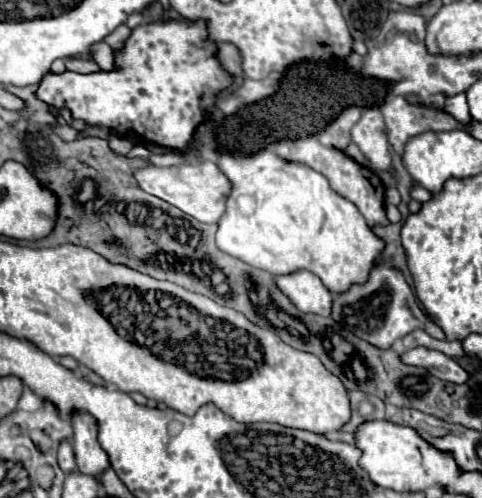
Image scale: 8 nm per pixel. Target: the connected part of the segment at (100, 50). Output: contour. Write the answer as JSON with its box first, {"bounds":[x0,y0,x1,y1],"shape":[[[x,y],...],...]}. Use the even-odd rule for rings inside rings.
{"bounds":[89,43,113,71],"shape":[[[95,43],[95,47],[91,47],[89,55],[101,69],[105,69],[105,71],[113,69],[113,49],[107,43]]]}

